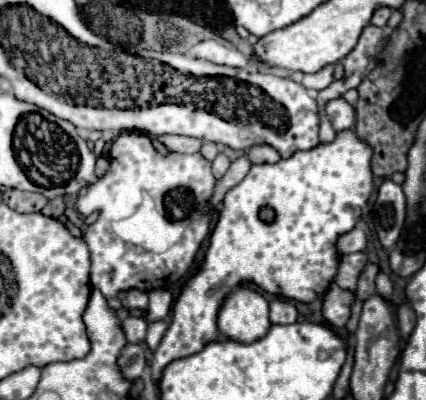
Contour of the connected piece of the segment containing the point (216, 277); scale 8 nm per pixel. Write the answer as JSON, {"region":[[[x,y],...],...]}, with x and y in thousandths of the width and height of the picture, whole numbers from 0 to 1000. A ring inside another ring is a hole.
{"region":[[[800,328],[800,333],[786,343],[782,358],[744,363],[744,368],[735,368],[735,373],[725,373],[725,378],[697,378],[697,383],[683,388],[678,398],[660,398],[660,403],[650,403],[650,408],[641,408],[641,413],[594,413],[594,418],[589,418],[589,428],[580,433],[580,443],[575,443],[556,468],[547,468],[547,473],[528,488],[528,498],[523,498],[523,523],[519,523],[519,533],[514,533],[514,553],[509,553],[509,563],[505,563],[505,573],[500,573],[500,583],[495,583],[495,613],[491,613],[491,623],[486,623],[477,668],[472,668],[472,678],[467,678],[453,698],[439,703],[434,723],[425,728],[420,748],[415,748],[411,763],[406,763],[406,798],[401,798],[397,823],[392,823],[392,833],[383,838],[373,868],[364,873],[364,888],[359,888],[359,903],[354,903],[359,953],[364,953],[364,958],[373,953],[378,928],[387,923],[387,913],[397,913],[397,908],[411,903],[411,898],[453,888],[453,883],[472,878],[491,853],[505,853],[505,848],[509,848],[509,838],[514,838],[514,828],[509,828],[509,783],[514,783],[514,768],[519,768],[528,738],[533,738],[552,713],[566,713],[575,698],[603,708],[617,728],[627,728],[627,733],[636,733],[636,738],[655,738],[655,743],[692,748],[692,753],[711,753],[711,758],[739,753],[739,748],[749,748],[749,743],[768,728],[768,718],[772,718],[772,708],[786,698],[791,668],[796,668],[796,638],[791,638],[791,618],[786,618],[791,593],[805,588],[805,583],[815,583],[815,578],[824,578],[824,573],[833,568],[838,548],[847,543],[847,523],[862,513],[862,498],[866,498],[866,488],[871,488],[871,478],[876,478],[871,388],[876,388],[871,368],[866,368],[862,358],[852,358],[847,348],[838,348],[833,328]],[[617,518],[631,518],[631,523],[646,528],[646,553],[627,558],[627,553],[617,553],[617,548],[608,543],[608,528],[613,528]]]}

